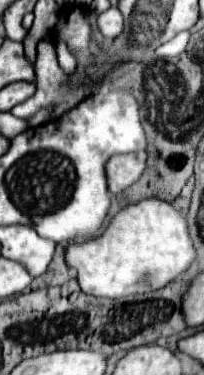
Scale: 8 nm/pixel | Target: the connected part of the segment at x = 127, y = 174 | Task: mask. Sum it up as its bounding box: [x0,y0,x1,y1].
[106,152,148,194]

